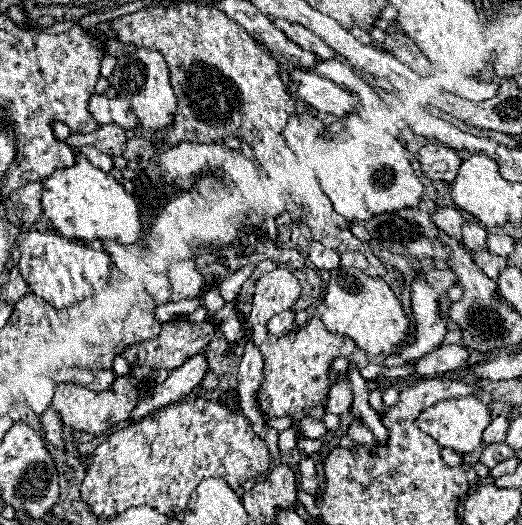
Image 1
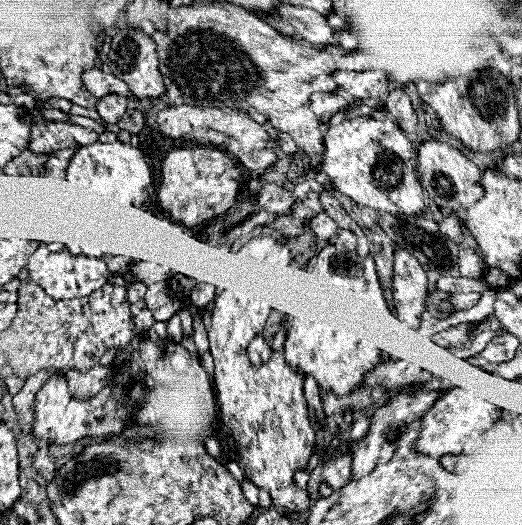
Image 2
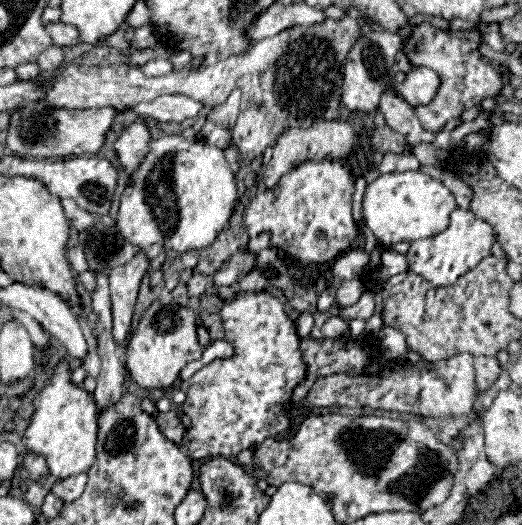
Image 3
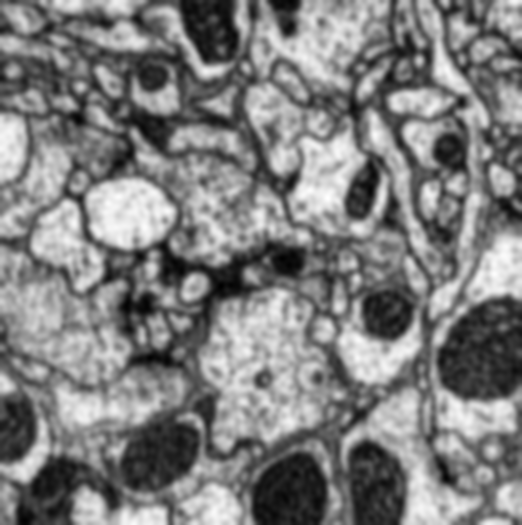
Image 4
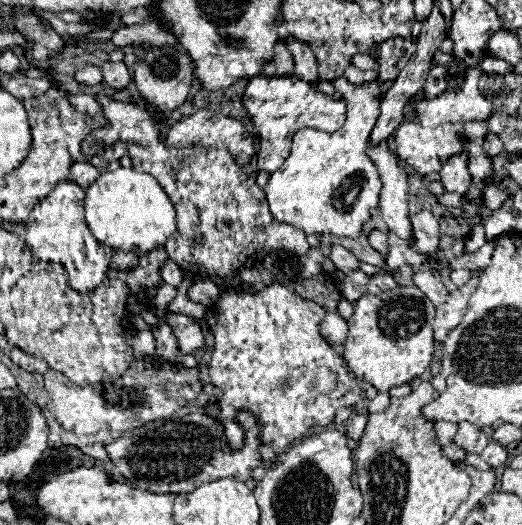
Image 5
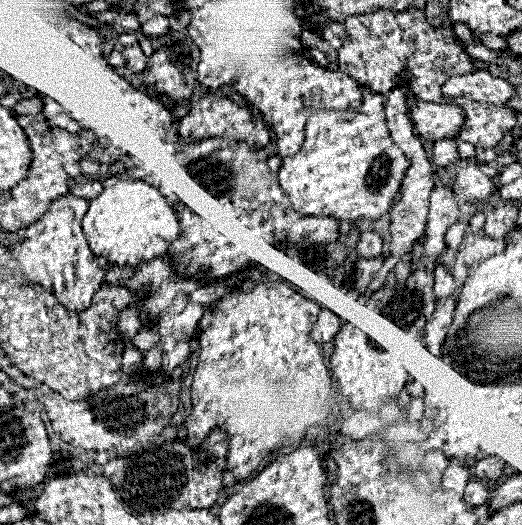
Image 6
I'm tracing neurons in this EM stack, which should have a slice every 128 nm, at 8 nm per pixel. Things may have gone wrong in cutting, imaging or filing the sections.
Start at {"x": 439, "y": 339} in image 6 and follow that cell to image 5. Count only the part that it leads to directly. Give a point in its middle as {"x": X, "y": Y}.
{"x": 449, "y": 313}

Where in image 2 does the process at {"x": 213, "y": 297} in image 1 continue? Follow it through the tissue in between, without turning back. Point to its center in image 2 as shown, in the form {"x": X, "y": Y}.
{"x": 174, "y": 327}

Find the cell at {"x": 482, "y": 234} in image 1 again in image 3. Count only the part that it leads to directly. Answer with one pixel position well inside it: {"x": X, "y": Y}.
{"x": 77, "y": 261}

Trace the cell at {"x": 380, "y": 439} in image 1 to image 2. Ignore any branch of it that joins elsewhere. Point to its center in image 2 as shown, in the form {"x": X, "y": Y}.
{"x": 311, "y": 391}

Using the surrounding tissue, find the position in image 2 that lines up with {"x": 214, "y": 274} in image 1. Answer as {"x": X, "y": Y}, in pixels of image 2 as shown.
{"x": 180, "y": 289}

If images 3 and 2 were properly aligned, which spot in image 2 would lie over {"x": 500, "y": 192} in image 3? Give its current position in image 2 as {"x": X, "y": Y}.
{"x": 27, "y": 167}

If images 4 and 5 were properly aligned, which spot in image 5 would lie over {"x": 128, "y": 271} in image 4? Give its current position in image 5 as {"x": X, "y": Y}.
{"x": 127, "y": 272}

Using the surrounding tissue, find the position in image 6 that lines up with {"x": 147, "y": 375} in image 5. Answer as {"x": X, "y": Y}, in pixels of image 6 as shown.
{"x": 130, "y": 391}

